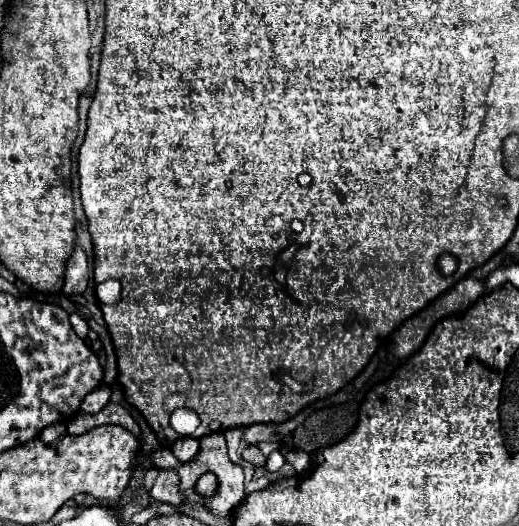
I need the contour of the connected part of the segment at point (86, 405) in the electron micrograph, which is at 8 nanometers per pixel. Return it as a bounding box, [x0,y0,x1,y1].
[79,384,111,414]

